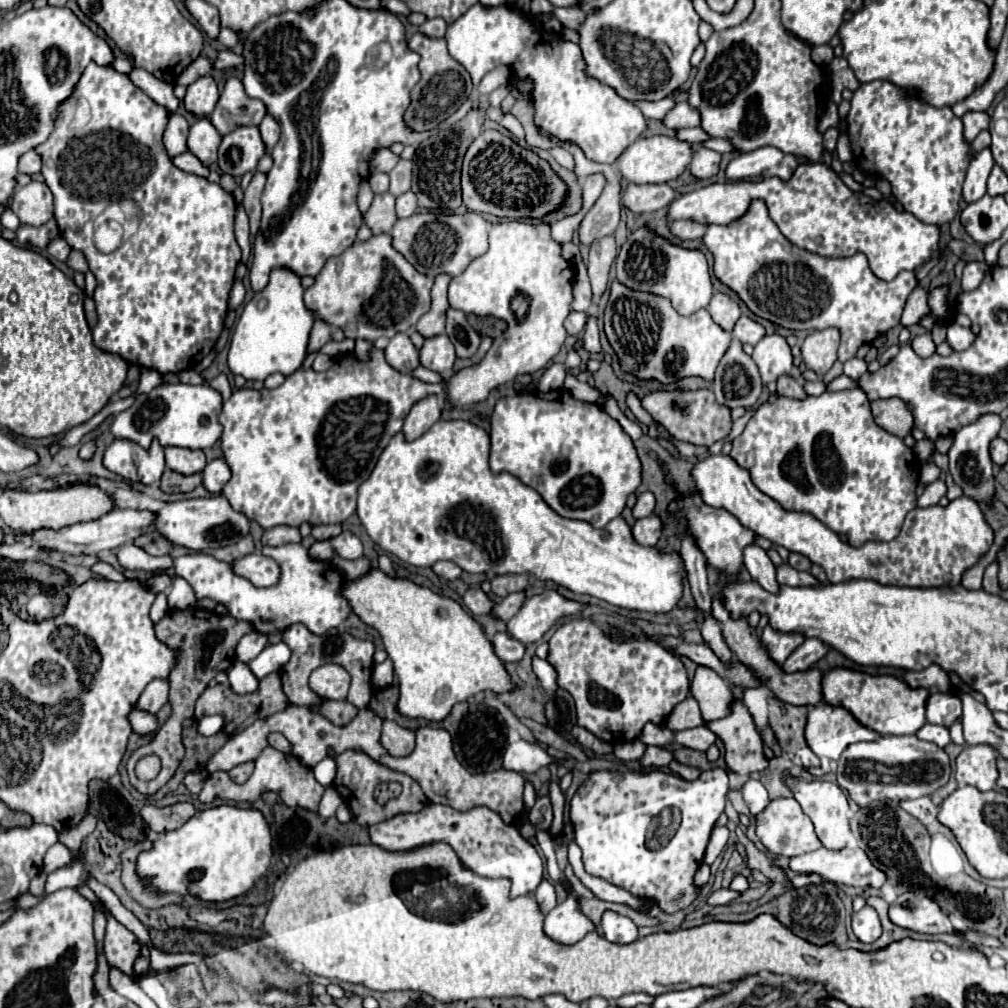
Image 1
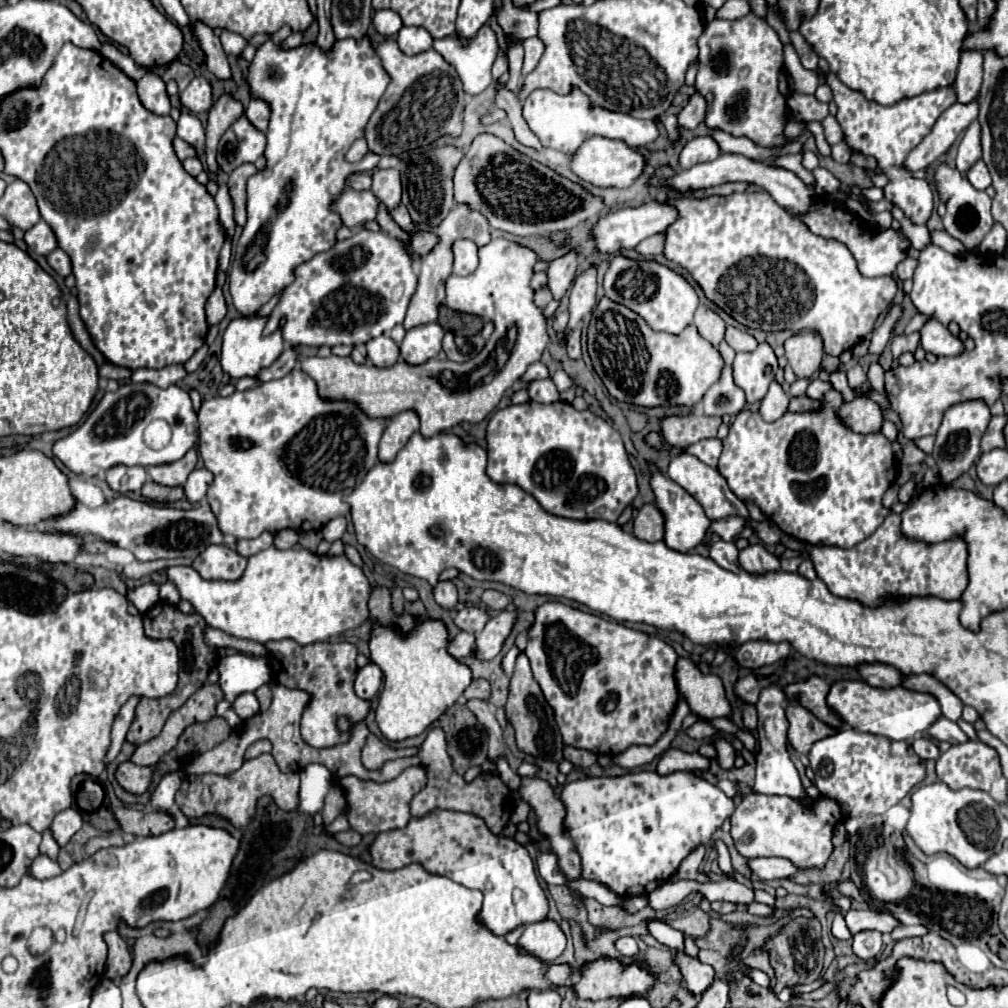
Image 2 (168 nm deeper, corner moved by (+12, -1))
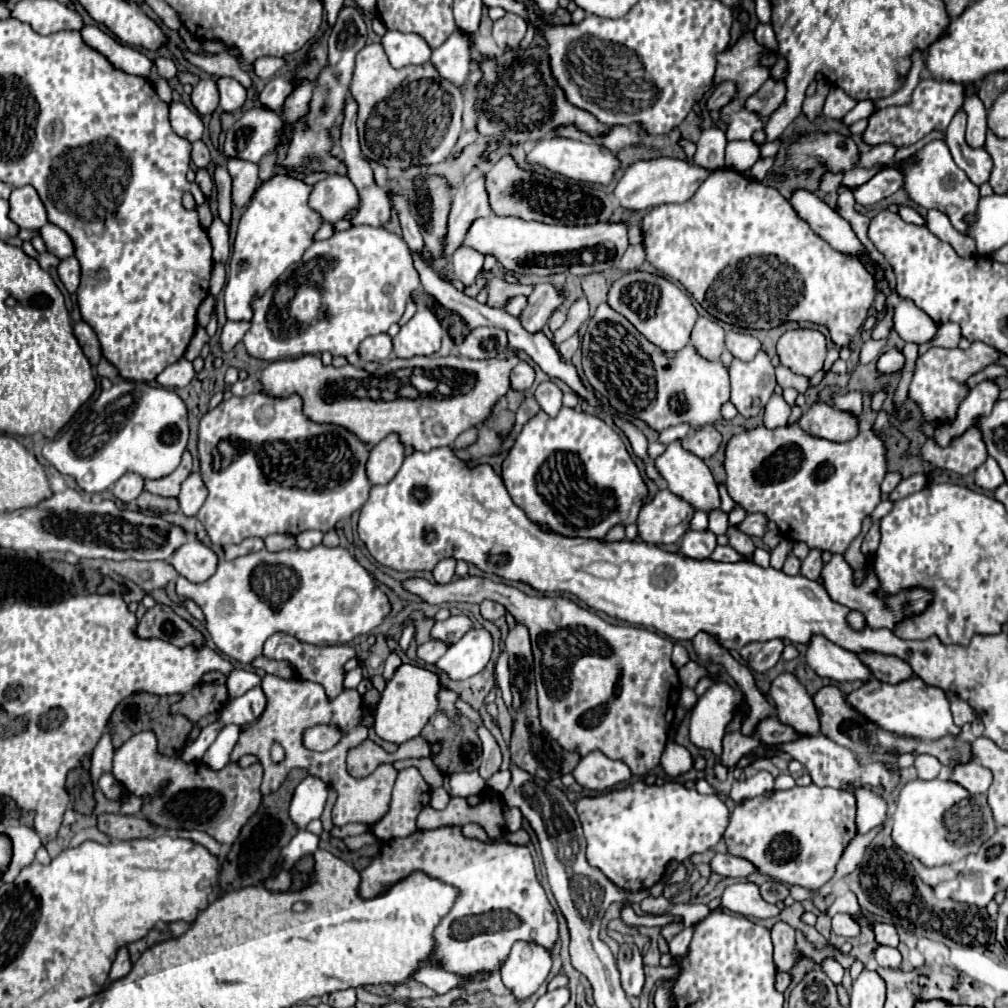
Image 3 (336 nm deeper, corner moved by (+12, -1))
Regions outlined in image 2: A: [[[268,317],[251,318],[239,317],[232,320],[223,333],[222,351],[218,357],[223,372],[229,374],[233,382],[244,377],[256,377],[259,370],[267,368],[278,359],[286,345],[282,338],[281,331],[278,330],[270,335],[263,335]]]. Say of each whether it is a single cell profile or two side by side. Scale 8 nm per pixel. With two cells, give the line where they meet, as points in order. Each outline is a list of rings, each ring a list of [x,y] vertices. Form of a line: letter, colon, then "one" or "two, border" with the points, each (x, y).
A: one

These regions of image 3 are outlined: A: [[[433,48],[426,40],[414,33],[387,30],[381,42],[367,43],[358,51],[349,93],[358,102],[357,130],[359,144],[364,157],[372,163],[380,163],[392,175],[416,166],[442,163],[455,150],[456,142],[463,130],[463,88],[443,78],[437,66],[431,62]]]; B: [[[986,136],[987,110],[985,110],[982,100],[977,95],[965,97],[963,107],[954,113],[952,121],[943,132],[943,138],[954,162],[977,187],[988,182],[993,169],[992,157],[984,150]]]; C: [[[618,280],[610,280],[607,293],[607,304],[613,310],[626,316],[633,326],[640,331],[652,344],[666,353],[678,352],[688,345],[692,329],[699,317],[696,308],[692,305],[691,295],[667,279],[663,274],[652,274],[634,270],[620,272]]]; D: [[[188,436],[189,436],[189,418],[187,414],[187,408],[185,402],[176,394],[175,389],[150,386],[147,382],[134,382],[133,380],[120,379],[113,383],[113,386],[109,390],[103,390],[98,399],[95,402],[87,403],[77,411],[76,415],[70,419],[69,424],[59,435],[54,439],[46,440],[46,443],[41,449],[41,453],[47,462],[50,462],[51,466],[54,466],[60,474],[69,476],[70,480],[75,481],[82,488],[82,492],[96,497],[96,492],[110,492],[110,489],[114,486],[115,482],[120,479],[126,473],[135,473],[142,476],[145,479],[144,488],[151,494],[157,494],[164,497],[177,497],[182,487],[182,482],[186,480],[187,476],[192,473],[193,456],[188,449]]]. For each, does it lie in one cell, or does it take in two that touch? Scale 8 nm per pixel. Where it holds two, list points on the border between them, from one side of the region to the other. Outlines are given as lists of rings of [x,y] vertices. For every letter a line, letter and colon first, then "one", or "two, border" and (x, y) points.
A: two, border (381, 42), (387, 59), (393, 67), (399, 68), (408, 64), (430, 61)
B: two, border (963, 106), (966, 114), (964, 139), (971, 147), (983, 147)
C: one
D: two, border (187, 447), (181, 454), (179, 463), (170, 473), (157, 478), (145, 479)

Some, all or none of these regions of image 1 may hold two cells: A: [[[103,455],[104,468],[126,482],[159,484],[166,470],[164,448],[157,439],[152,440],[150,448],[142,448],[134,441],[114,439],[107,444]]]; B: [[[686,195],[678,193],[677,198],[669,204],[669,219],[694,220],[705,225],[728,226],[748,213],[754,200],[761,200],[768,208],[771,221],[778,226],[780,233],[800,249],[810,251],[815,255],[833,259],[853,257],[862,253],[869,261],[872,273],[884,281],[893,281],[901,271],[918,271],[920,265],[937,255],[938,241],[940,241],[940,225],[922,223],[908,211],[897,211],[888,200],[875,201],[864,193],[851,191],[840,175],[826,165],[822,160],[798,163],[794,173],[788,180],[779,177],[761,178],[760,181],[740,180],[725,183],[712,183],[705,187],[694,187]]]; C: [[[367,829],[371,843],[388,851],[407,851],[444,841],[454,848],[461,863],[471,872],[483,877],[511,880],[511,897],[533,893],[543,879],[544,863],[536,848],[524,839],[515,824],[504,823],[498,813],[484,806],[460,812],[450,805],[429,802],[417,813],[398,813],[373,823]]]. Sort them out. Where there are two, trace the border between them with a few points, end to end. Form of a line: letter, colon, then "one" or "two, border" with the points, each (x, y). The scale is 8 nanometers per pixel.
A: one
B: one
C: one

